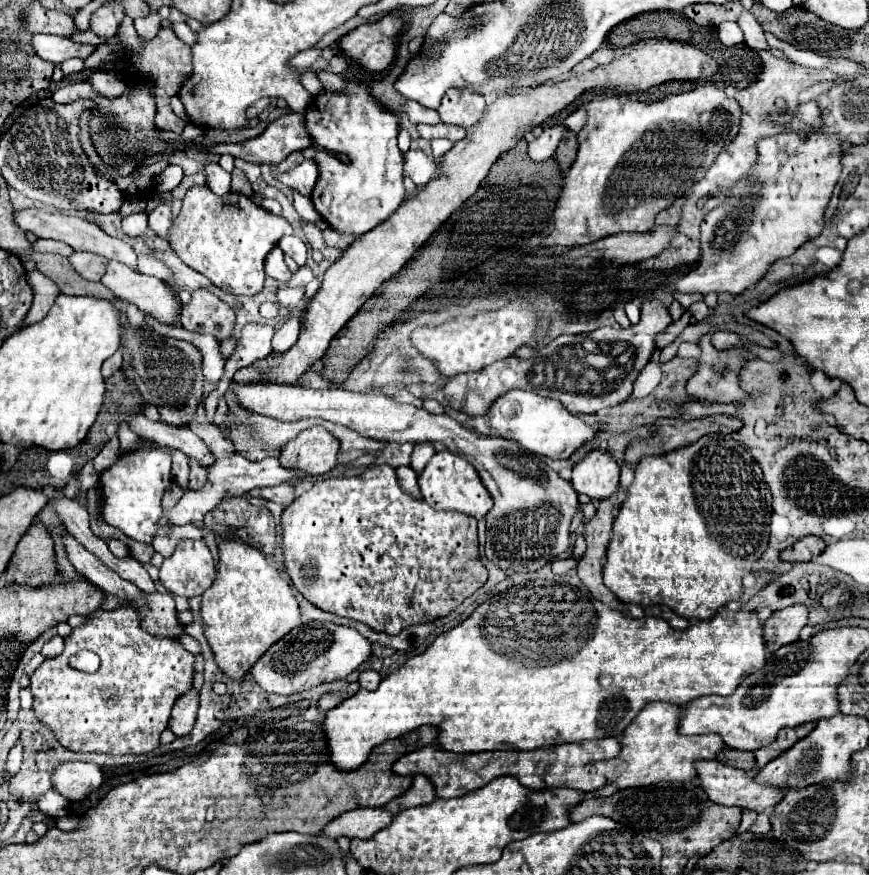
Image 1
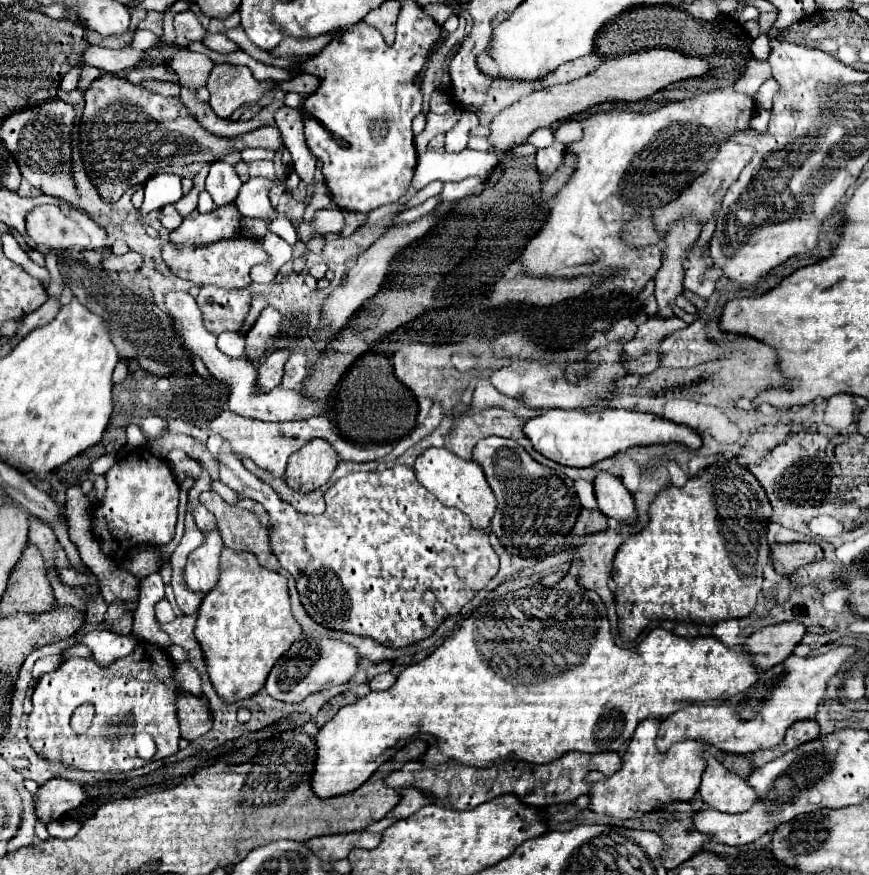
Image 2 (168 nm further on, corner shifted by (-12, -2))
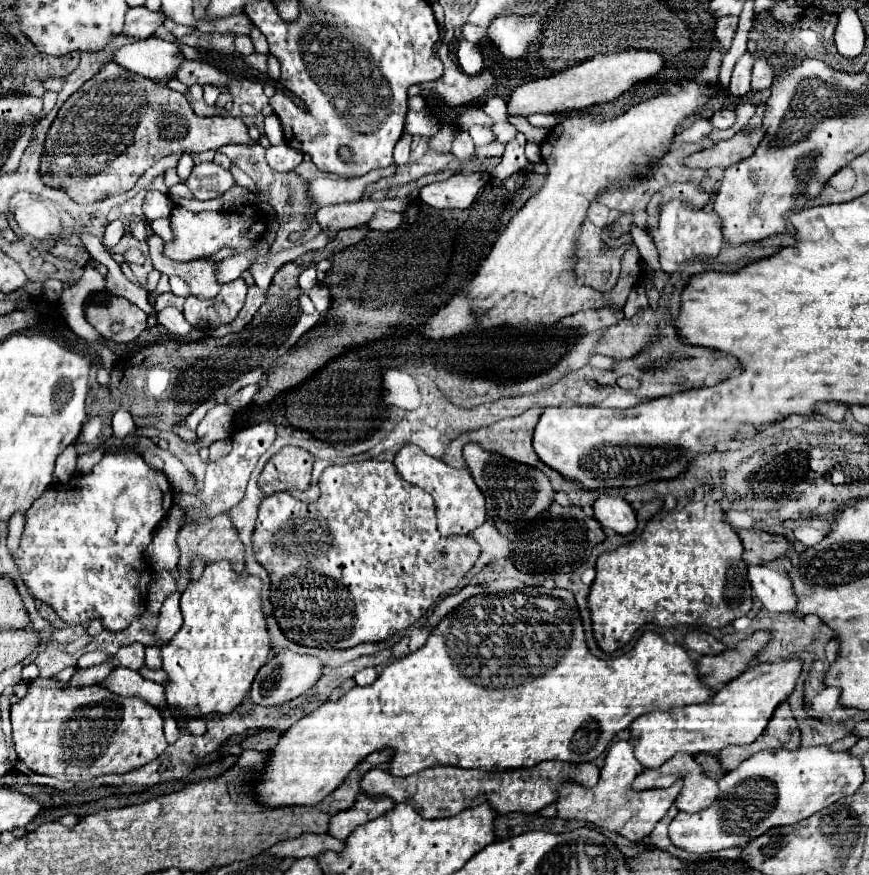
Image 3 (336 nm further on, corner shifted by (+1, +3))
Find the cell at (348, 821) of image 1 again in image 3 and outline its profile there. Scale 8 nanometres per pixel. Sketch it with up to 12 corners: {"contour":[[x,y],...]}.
{"contour":[[299,835],[273,845],[279,857],[317,857],[343,851],[345,841],[325,835]]}

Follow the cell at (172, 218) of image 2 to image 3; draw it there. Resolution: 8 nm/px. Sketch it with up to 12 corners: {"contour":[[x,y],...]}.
{"contour":[[149,191],[143,213],[149,221],[169,217],[173,203],[161,191]]}

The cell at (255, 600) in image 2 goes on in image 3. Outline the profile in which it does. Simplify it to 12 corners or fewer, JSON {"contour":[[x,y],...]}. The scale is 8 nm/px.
{"contour":[[227,561],[160,648],[181,717],[233,711],[271,643],[263,581]]}

